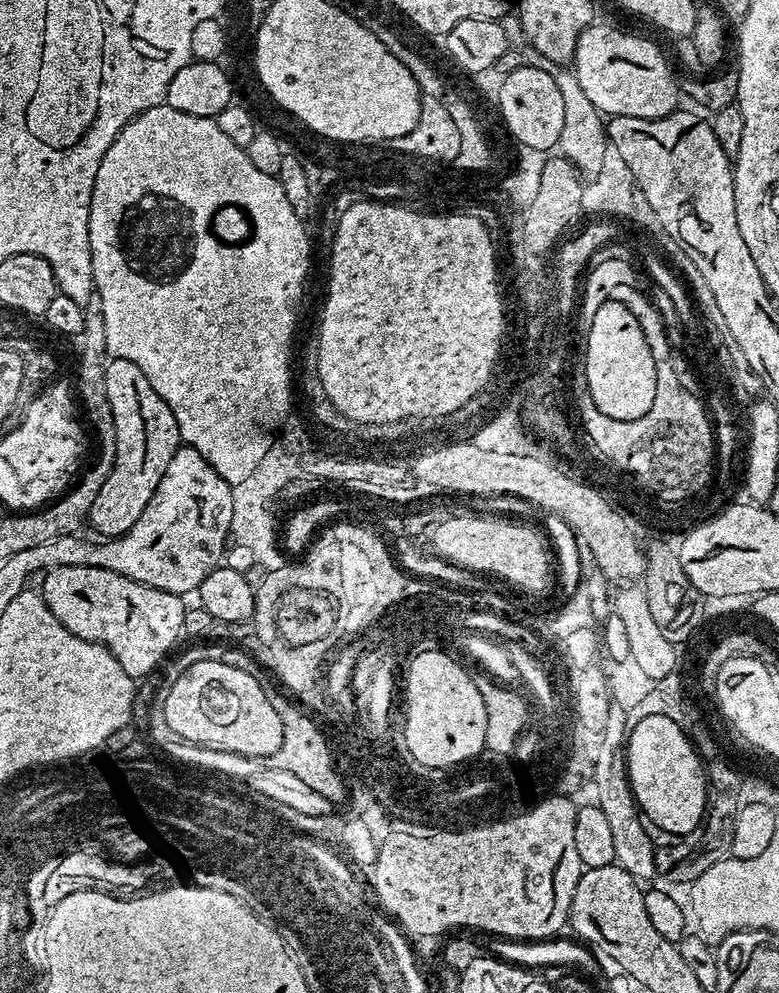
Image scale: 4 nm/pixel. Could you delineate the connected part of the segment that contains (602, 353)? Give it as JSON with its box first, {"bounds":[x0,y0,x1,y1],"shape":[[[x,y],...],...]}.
{"bounds":[584,299,658,420],"shape":[[[609,299],[594,313],[594,322],[586,335],[586,341],[588,341],[588,349],[584,352],[584,376],[588,379],[586,389],[593,395],[592,401],[598,411],[614,420],[642,418],[642,414],[650,410],[656,397],[658,365],[651,357],[650,346],[647,345],[637,318],[622,302]]]}

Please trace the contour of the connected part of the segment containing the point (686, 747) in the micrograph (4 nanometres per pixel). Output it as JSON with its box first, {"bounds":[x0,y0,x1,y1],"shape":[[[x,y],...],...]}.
{"bounds":[627,715,706,838],"shape":[[[660,715],[650,716],[648,718],[643,718],[638,722],[638,726],[635,729],[627,733],[627,763],[628,763],[628,780],[631,784],[632,793],[635,796],[636,803],[639,805],[639,810],[649,821],[657,823],[662,830],[670,831],[679,838],[687,837],[687,832],[692,832],[696,827],[698,829],[701,827],[702,821],[706,816],[706,776],[702,771],[702,760],[700,756],[697,755],[696,749],[693,747],[693,742],[680,729],[681,725],[677,721],[672,720],[670,717],[662,717]]]}

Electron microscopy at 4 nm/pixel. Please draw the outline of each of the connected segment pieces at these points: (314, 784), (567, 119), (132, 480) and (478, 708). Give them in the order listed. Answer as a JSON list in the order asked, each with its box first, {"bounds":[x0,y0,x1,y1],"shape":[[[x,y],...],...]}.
[{"bounds":[264,682,343,805],"shape":[[[270,682],[265,683],[264,692],[272,699],[274,710],[278,710],[278,718],[282,718],[282,734],[284,737],[282,738],[282,746],[278,746],[278,750],[270,757],[271,764],[278,770],[287,770],[289,774],[296,775],[300,781],[306,782],[306,786],[310,786],[310,790],[322,794],[322,798],[329,800],[332,805],[341,805],[343,803],[339,797],[341,782],[336,779],[335,772],[332,772],[331,764],[328,761],[327,748],[324,748],[324,741],[320,739],[323,727],[311,715],[308,717],[304,713],[307,711],[293,703],[275,683],[272,684]]]},{"bounds":[499,12,610,178],"shape":[[[514,12],[502,16],[499,20],[509,48],[516,49],[527,67],[544,70],[554,78],[559,90],[562,92],[563,106],[563,128],[559,136],[559,151],[566,160],[576,170],[586,178],[596,178],[606,164],[606,152],[610,150],[607,139],[607,131],[603,115],[594,107],[593,102],[587,97],[586,92],[582,90],[581,83],[578,82],[575,71],[567,65],[558,64],[539,54],[538,50],[529,43],[525,32],[521,28],[519,15]]]},{"bounds":[87,358,182,538],"shape":[[[126,358],[109,359],[106,398],[110,398],[110,410],[114,413],[116,457],[110,478],[98,490],[94,506],[90,506],[87,523],[90,528],[92,524],[94,531],[101,532],[101,537],[115,538],[127,534],[130,526],[142,518],[142,510],[150,506],[150,498],[154,498],[154,490],[158,490],[158,482],[162,482],[166,466],[170,466],[170,458],[182,447],[182,441],[174,410],[166,406],[158,390],[150,386],[146,374],[134,362],[126,362]]]},{"bounds":[402,656,486,770],"shape":[[[420,656],[416,664],[406,664],[408,674],[408,717],[402,720],[402,726],[407,730],[408,744],[415,752],[437,770],[448,768],[451,764],[460,764],[471,756],[485,751],[486,738],[486,706],[482,702],[482,694],[478,690],[475,679],[456,659],[450,661],[444,656]]]}]

